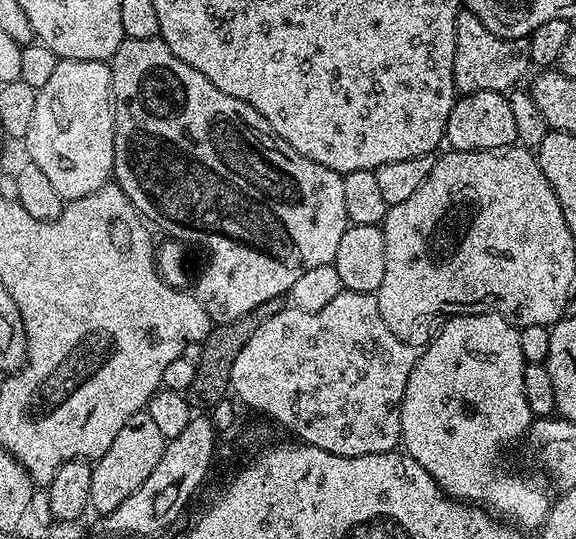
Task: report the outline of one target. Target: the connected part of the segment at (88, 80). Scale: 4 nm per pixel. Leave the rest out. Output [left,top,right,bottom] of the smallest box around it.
[24,59,116,201]

